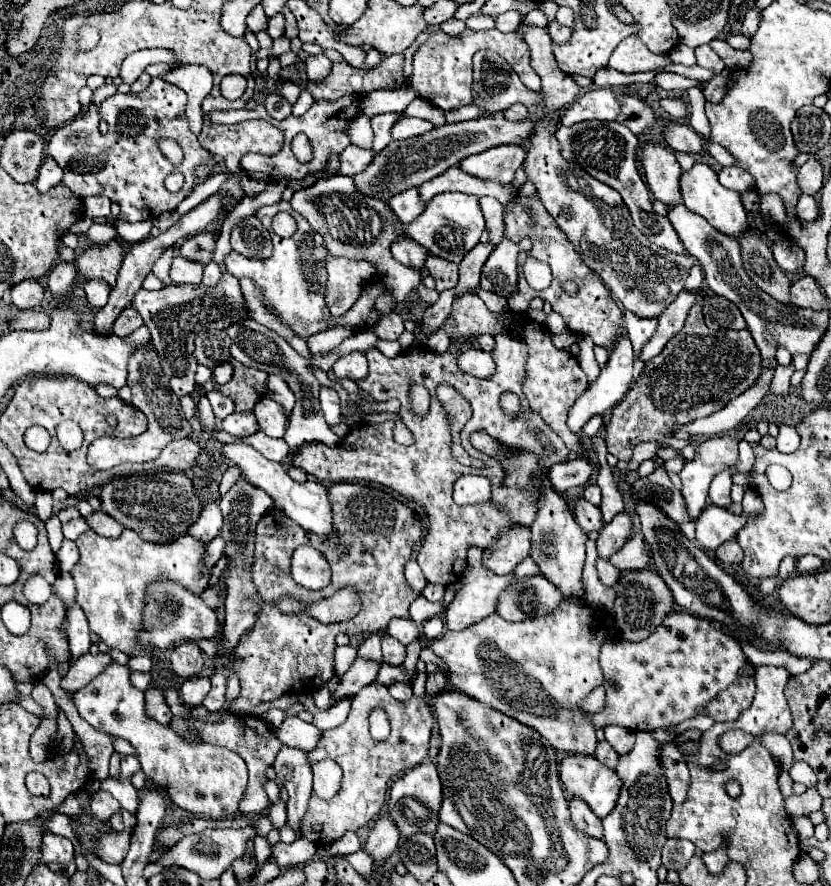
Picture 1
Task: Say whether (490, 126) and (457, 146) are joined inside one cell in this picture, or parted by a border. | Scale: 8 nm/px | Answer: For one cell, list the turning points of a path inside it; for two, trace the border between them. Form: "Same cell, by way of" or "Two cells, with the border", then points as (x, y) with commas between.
Same cell, by way of (461, 134)

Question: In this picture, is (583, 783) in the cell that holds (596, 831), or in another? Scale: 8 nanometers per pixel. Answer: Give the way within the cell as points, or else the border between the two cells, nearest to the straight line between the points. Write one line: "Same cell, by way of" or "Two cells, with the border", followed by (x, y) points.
Two cells, with the border (568, 797), (582, 798), (590, 806), (590, 809), (592, 809), (592, 811), (594, 811), (594, 813), (599, 818), (601, 818)

